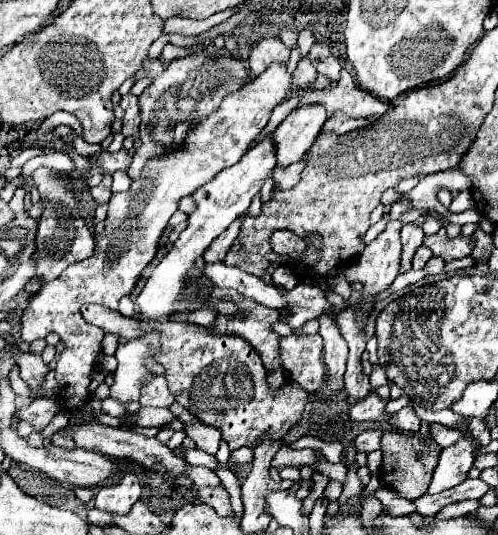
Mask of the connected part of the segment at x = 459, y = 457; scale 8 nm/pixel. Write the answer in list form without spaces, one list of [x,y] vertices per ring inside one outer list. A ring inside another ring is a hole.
[[[470,437],[470,439],[460,439],[458,443],[442,449],[428,493],[442,493],[446,489],[460,485],[474,463],[476,447],[478,447],[478,441]]]

